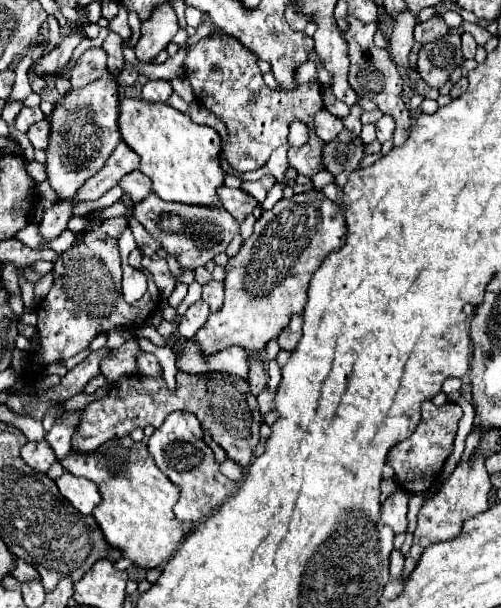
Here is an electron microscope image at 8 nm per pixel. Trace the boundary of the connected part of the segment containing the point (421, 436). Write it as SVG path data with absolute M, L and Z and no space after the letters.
M432 401L422 403L422 419L416 431L402 443L396 443L390 453L390 467L396 473L396 483L408 493L424 493L428 491L434 481L438 481L442 467L454 449L454 437L458 431L460 421L460 405L458 403L444 403L436 407Z

